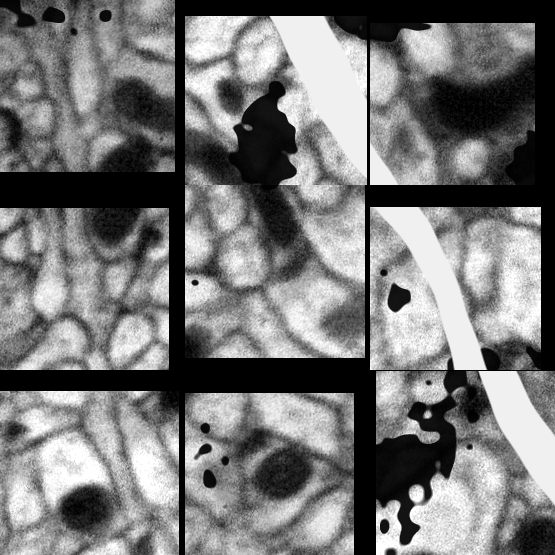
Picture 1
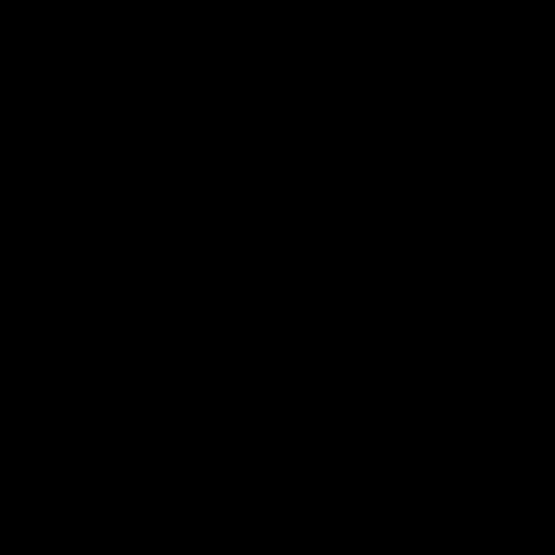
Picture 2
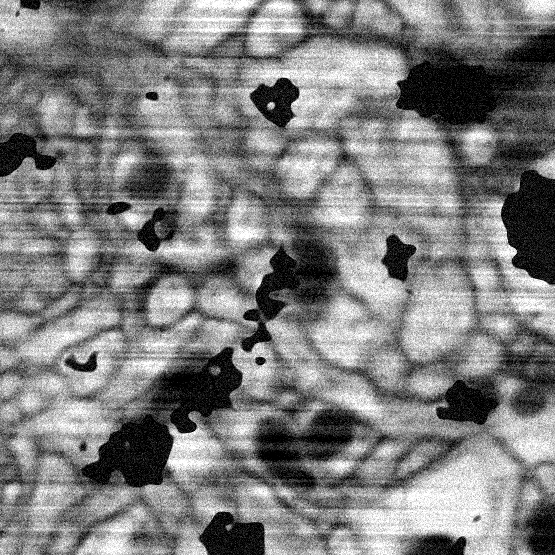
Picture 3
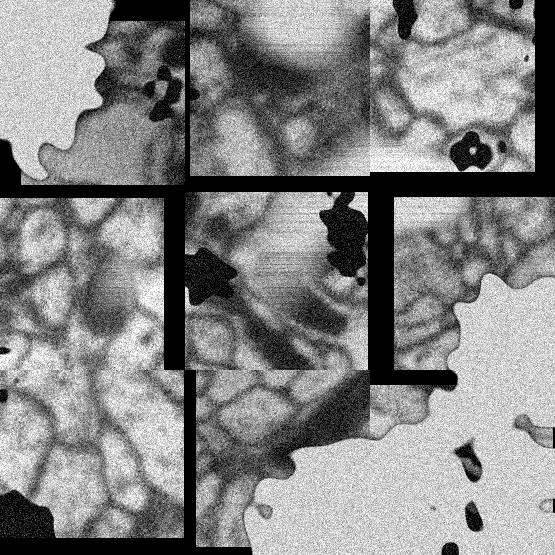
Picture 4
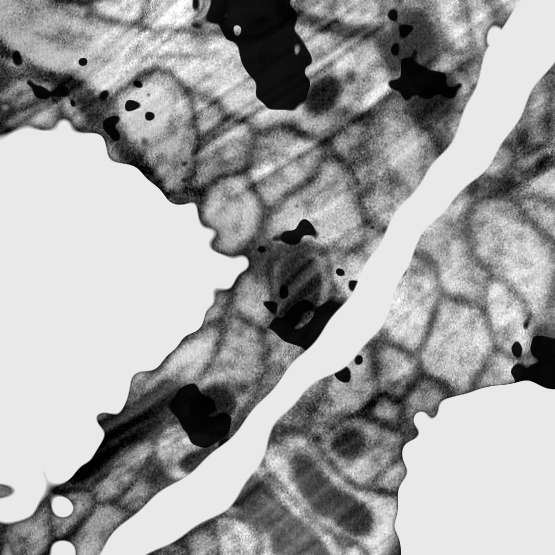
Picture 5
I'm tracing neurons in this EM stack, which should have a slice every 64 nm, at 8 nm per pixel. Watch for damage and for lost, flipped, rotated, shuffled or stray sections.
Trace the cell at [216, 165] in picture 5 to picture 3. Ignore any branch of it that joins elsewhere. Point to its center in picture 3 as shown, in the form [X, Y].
[266, 141]

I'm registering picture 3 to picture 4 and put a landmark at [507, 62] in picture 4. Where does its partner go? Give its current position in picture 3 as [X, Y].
[342, 75]

